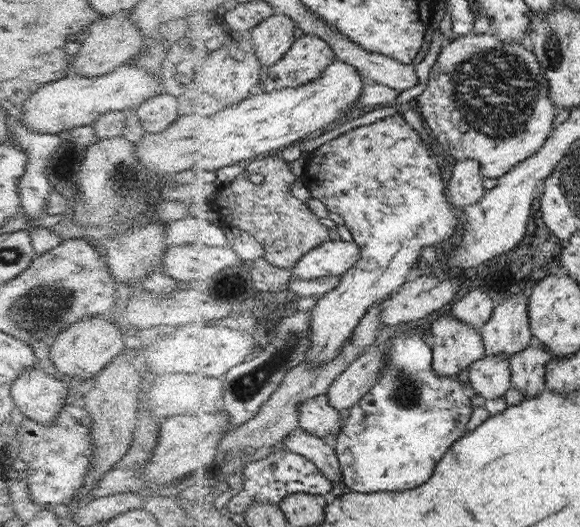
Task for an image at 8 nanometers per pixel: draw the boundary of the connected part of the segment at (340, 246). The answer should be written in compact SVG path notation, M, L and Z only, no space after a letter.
M331 240L309 252L294 268L293 277L315 281L323 277L344 277L362 260L362 247L355 241Z

